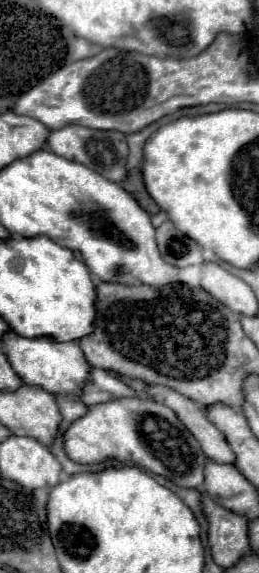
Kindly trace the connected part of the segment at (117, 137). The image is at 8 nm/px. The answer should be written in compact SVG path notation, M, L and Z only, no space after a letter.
M65 125L61 129L49 131L47 147L65 159L75 159L75 161L91 167L93 171L97 171L99 175L103 175L111 181L119 183L127 175L125 161L127 161L129 149L125 143L125 135L121 131L99 131L99 129L89 129L89 127L81 127L81 125Z

